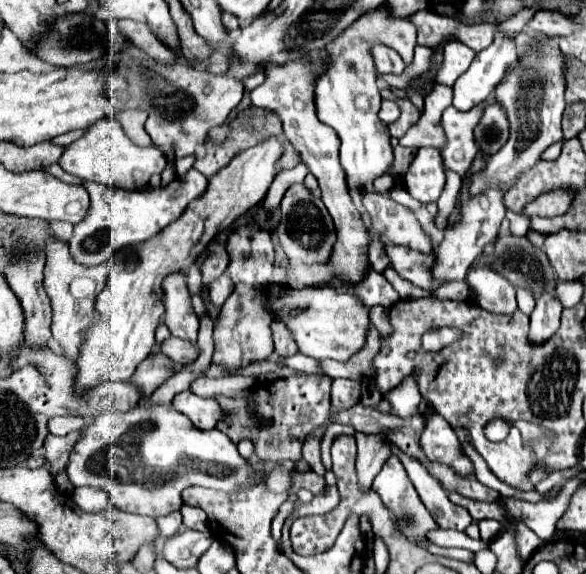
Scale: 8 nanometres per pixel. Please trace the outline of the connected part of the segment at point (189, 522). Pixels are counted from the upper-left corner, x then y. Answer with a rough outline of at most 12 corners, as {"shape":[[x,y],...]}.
{"shape":[[184,505],[182,525],[206,531],[204,511]]}

